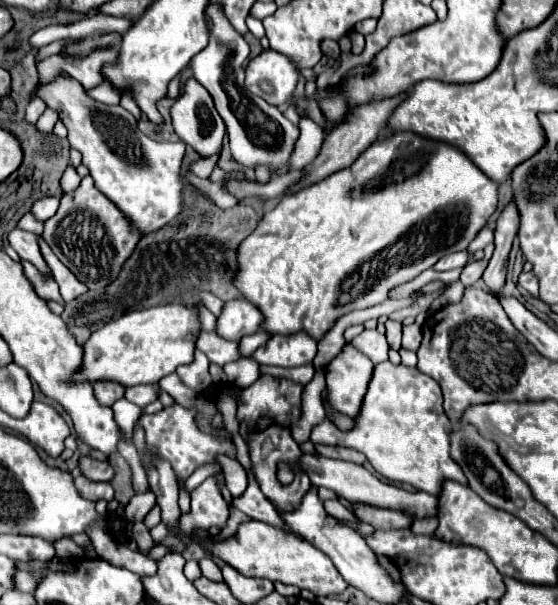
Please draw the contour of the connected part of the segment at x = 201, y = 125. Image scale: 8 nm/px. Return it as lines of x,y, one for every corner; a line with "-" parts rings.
196,79
186,81
182,95
172,105
172,123
174,123
176,135
186,145
190,145
200,157
214,157
216,153
220,153
222,139
226,135
226,125
224,125
222,117
216,113
210,93

